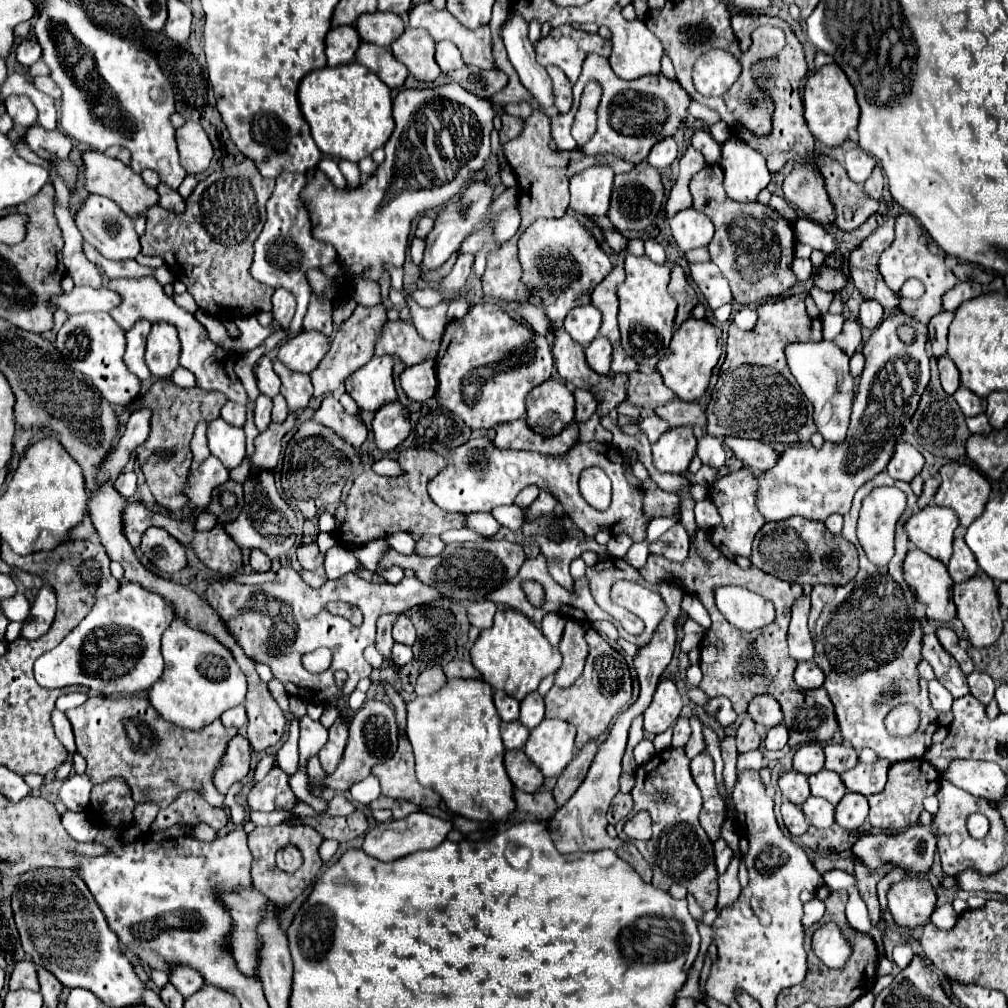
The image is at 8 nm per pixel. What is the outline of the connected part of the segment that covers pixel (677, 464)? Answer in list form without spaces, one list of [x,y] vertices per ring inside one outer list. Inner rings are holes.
[[[672,427],[652,445],[654,467],[660,473],[686,473],[696,455],[696,437],[692,427]]]

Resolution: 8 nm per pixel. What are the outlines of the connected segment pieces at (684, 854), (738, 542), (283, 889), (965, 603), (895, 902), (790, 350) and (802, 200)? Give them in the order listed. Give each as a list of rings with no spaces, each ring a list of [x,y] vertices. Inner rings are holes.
[[[666,749],[656,753],[648,763],[636,769],[636,785],[632,789],[634,811],[646,809],[652,815],[652,839],[648,841],[632,841],[642,857],[650,863],[654,871],[652,885],[656,889],[668,891],[670,885],[680,883],[694,895],[698,905],[704,911],[716,907],[718,895],[718,871],[714,863],[714,843],[708,839],[702,829],[698,815],[702,809],[700,789],[694,783],[690,769],[690,761],[684,755],[684,749]]]
[[[740,469],[740,471],[724,475],[722,479],[718,479],[718,483],[708,493],[712,503],[718,507],[722,515],[722,523],[710,529],[710,537],[714,545],[718,545],[728,559],[732,555],[750,557],[750,545],[758,529],[764,525],[764,517],[758,513],[756,503],[754,503],[754,493],[756,493],[756,485],[754,485],[754,473],[750,473],[750,469]]]
[[[278,823],[274,827],[256,827],[248,835],[248,847],[250,847],[250,853],[254,857],[254,861],[252,861],[252,883],[254,883],[254,889],[260,891],[260,893],[266,893],[266,897],[270,897],[270,901],[274,905],[288,907],[318,877],[318,873],[322,869],[322,859],[318,855],[318,849],[320,849],[322,841],[324,841],[324,837],[310,825]],[[290,841],[294,841],[294,845],[298,845],[298,849],[302,849],[302,855],[304,855],[304,865],[296,873],[284,873],[282,869],[276,867],[276,861],[274,861],[276,851],[282,845],[288,845]]]
[[[986,573],[954,585],[954,605],[974,647],[990,647],[998,641],[1002,633],[998,593]]]
[[[902,879],[888,891],[888,909],[902,929],[918,929],[936,909],[936,891],[928,879]]]
[[[832,341],[790,343],[790,345],[786,345],[784,355],[786,355],[788,367],[790,367],[792,375],[796,377],[802,393],[814,405],[814,423],[818,427],[818,433],[824,437],[824,441],[844,443],[846,431],[850,425],[854,385],[856,385],[856,381],[850,373],[850,367],[848,367],[848,355]]]
[[[804,165],[786,175],[782,191],[788,203],[802,209],[816,223],[830,225],[834,221],[830,201],[826,197],[826,191],[822,189],[822,177],[818,177],[818,171],[812,165]]]

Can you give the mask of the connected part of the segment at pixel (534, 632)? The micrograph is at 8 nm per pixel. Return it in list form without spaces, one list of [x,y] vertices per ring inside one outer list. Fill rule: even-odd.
[[[488,599],[472,601],[468,605],[468,621],[470,625],[484,629],[480,631],[480,637],[474,641],[470,649],[472,665],[482,673],[484,681],[488,681],[494,689],[502,689],[518,701],[522,701],[530,691],[534,691],[548,673],[554,673],[562,661],[558,647],[552,647],[548,639],[542,635],[542,631],[526,615],[514,609],[500,609],[496,611],[494,617],[492,601]]]

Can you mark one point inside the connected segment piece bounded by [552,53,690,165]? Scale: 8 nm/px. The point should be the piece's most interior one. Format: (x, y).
(633, 115)

